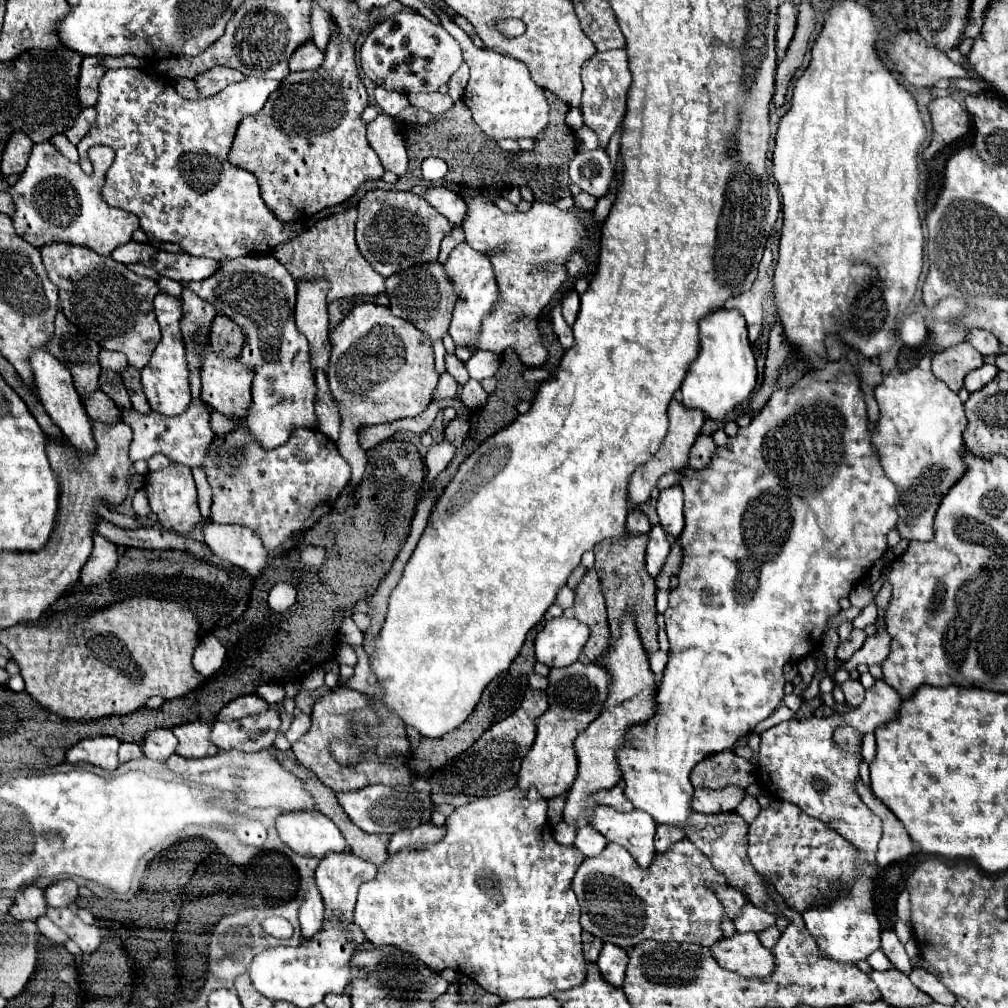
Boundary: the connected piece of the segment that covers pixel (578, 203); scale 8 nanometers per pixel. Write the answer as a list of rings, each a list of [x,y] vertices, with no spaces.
[[[584,191],[578,193],[578,195],[572,195],[572,199],[574,199],[574,207],[578,207],[578,209],[592,211],[596,207],[596,197],[592,197],[592,195],[584,193]]]

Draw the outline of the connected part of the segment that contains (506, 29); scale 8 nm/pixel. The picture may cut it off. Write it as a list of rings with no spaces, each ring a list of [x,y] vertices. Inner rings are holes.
[[[506,19],[506,21],[496,21],[496,29],[502,35],[510,35],[510,37],[518,37],[524,33],[524,23],[520,23],[518,19]]]

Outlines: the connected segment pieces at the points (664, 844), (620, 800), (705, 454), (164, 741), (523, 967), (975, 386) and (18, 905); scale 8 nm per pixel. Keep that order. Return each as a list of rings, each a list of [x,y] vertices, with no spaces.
[[[658,825],[658,829],[656,829],[656,841],[654,841],[654,845],[656,845],[656,851],[658,853],[664,853],[664,849],[668,849],[672,843],[676,843],[676,841],[682,841],[686,835],[684,835],[684,831],[680,831],[678,827],[670,827],[670,825]]]
[[[620,785],[612,787],[610,791],[596,791],[592,797],[594,797],[596,805],[610,805],[618,811],[630,811],[632,809],[632,803],[624,797],[624,791]]]
[[[700,435],[696,439],[696,443],[692,445],[692,449],[690,449],[690,461],[688,461],[688,465],[692,469],[704,469],[710,463],[714,451],[716,451],[716,443],[712,441],[712,437]]]
[[[154,729],[154,731],[146,733],[140,749],[142,749],[144,757],[164,763],[164,759],[168,759],[174,753],[176,743],[178,743],[178,739],[174,737],[172,729]]]
[[[512,787],[504,793],[492,795],[492,797],[480,797],[472,803],[454,809],[454,813],[446,819],[446,837],[434,845],[428,845],[424,849],[402,849],[386,859],[386,863],[378,869],[376,879],[366,881],[360,885],[358,903],[354,911],[354,923],[362,927],[364,935],[368,935],[368,941],[374,945],[392,945],[414,959],[420,959],[426,967],[440,973],[444,969],[454,969],[458,973],[464,973],[472,981],[476,981],[484,991],[498,995],[504,1001],[514,999],[528,999],[528,997],[546,997],[552,991],[564,991],[578,987],[584,983],[586,977],[586,959],[582,955],[582,927],[580,927],[580,907],[576,901],[576,895],[572,891],[572,877],[580,863],[584,861],[584,855],[576,851],[576,847],[564,847],[554,841],[552,827],[546,817],[548,801],[536,791],[536,787],[530,787],[530,791],[522,793],[518,787]]]
[[[984,363],[982,367],[978,367],[978,369],[974,369],[974,371],[970,371],[970,373],[966,375],[964,387],[966,387],[970,393],[972,393],[972,391],[980,391],[980,387],[984,387],[986,383],[990,383],[996,373],[998,373],[996,365]]]
[[[36,885],[26,887],[12,903],[10,915],[18,921],[36,921],[40,915],[46,913],[46,901],[44,901],[44,891]]]

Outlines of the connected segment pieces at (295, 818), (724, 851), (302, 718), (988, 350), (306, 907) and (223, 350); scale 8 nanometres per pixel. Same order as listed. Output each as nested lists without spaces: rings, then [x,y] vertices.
[[[284,811],[276,819],[276,829],[282,841],[314,859],[322,859],[326,853],[340,853],[348,849],[340,829],[320,811]]]
[[[692,811],[692,815],[686,821],[686,835],[712,861],[712,865],[728,879],[730,887],[742,891],[752,905],[776,913],[776,905],[768,897],[766,885],[762,883],[760,875],[754,871],[748,859],[748,823],[736,811],[728,811],[726,815],[704,815]]]
[[[300,713],[300,715],[294,717],[290,729],[286,731],[286,739],[288,739],[290,743],[295,743],[296,739],[300,739],[308,729],[310,729],[310,719],[308,719],[308,715]]]
[[[970,329],[966,341],[976,349],[980,351],[982,355],[998,355],[1002,349],[1000,349],[1000,341],[990,333],[990,331],[984,331],[984,329]]]
[[[312,885],[300,905],[300,927],[302,927],[304,939],[310,939],[310,935],[318,933],[322,927],[322,921],[324,921],[324,901],[318,887]]]
[[[216,315],[210,329],[210,345],[222,359],[238,357],[242,349],[242,331],[224,315]]]

